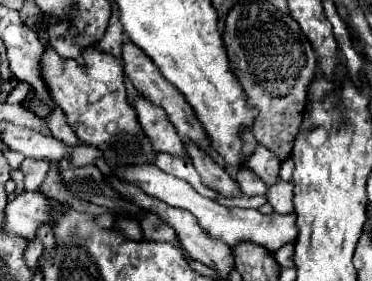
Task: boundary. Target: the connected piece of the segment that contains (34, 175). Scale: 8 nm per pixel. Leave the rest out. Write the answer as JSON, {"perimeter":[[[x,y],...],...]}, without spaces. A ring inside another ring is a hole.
{"perimeter":[[[27,157],[21,163],[21,171],[25,175],[25,189],[35,191],[35,189],[39,189],[39,185],[43,183],[43,179],[49,171],[49,161],[39,161],[39,159]]]}

